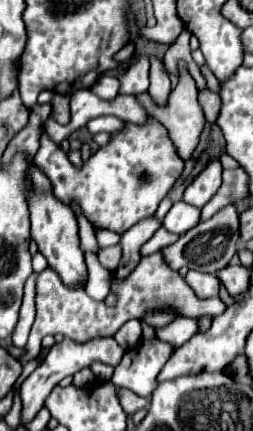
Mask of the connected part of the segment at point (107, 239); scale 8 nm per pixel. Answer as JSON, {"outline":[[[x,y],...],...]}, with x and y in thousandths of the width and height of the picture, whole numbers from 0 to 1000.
{"outline":[[[372,531],[372,536],[379,536],[379,555],[395,573],[435,573],[474,559],[474,545],[458,545],[451,536],[427,536],[427,531]]]}

